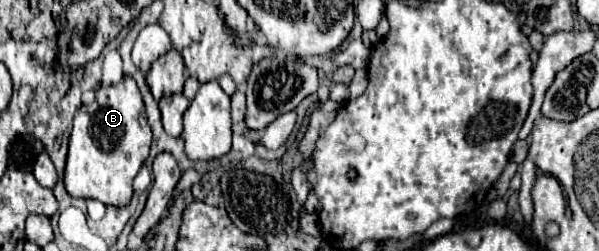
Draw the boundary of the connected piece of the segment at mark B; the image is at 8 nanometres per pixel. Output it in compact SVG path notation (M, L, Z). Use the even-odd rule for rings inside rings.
M123 76L119 84L99 86L95 90L95 102L89 106L81 106L75 112L73 132L69 138L69 154L65 168L65 188L75 198L95 198L105 206L127 206L133 196L133 178L143 166L151 146L151 126L145 120L143 98L133 82L133 78Z

